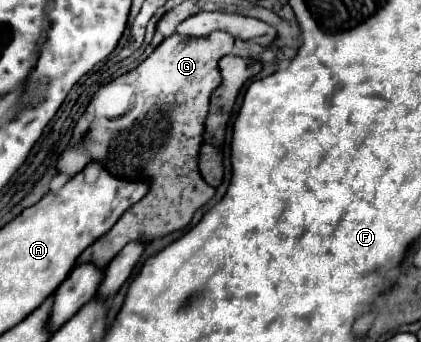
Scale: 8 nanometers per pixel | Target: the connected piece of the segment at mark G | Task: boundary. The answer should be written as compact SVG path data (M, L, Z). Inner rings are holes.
M222 30L202 38L172 34L138 68L122 76L124 80L130 78L134 86L132 104L124 116L108 120L84 114L76 124L70 146L58 160L58 172L74 176L86 164L100 162L110 174L150 180L146 198L126 210L108 234L88 246L78 264L92 262L104 268L132 240L154 240L186 228L196 210L212 200L216 190L204 182L198 170L198 154L204 142L210 96L222 82L218 60L230 54L232 46L234 38Z

